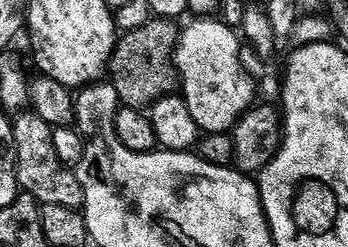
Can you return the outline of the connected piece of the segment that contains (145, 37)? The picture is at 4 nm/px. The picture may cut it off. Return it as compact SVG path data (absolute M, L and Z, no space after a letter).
M151 17L147 23L140 25L140 29L123 31L117 36L114 53L110 57L108 81L125 106L149 108L161 95L169 95L179 86L178 69L174 65L178 33L175 20Z

